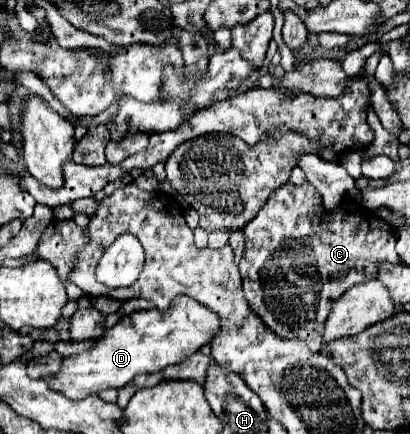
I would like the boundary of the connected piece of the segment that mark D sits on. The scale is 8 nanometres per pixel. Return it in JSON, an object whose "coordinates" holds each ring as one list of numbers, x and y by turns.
{"coordinates":[[177,296,171,302,169,310,165,310,165,312,151,308,151,310,139,310,139,312,133,312,133,314,121,318,113,328,109,328,95,342,95,346,89,352,65,358,63,368,57,374,47,376,47,380,49,380,53,390,59,390,65,396,77,398,77,400,81,400,89,394,95,394,99,390,105,390,105,388,121,388,129,380,133,380,137,374,155,374,155,372,161,372,165,366,177,364,177,362,193,356,201,346,211,342,213,334,217,334,219,328,221,328,221,316,219,314,209,312,207,306,201,306,201,304,187,306,187,296]]}

